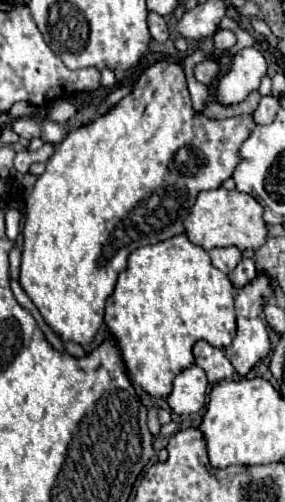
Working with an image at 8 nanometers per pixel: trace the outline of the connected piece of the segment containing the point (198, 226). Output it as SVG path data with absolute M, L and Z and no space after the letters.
M225 188L199 192L183 224L185 224L185 234L189 242L205 250L219 248L219 246L237 246L239 250L245 250L245 248L257 250L267 236L267 224L263 222L261 204L249 194L241 194L237 190L225 190Z

